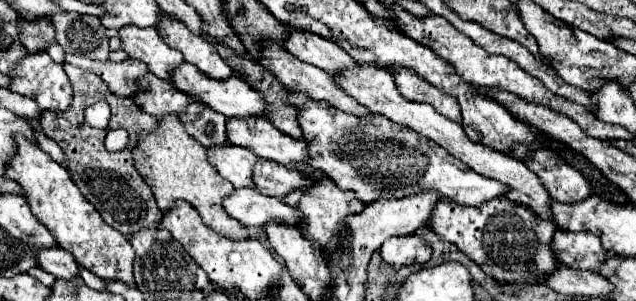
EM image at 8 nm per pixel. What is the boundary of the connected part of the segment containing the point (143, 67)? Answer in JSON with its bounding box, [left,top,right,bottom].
[65,54,149,96]

